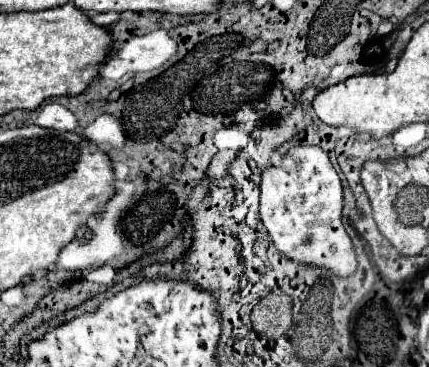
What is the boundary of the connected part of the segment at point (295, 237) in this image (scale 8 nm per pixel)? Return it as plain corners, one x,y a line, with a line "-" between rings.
294,146
282,158
280,168
262,172
260,216
278,252
292,262
328,270
338,278
350,278
358,262
352,240
342,226
342,208
340,178
320,146

